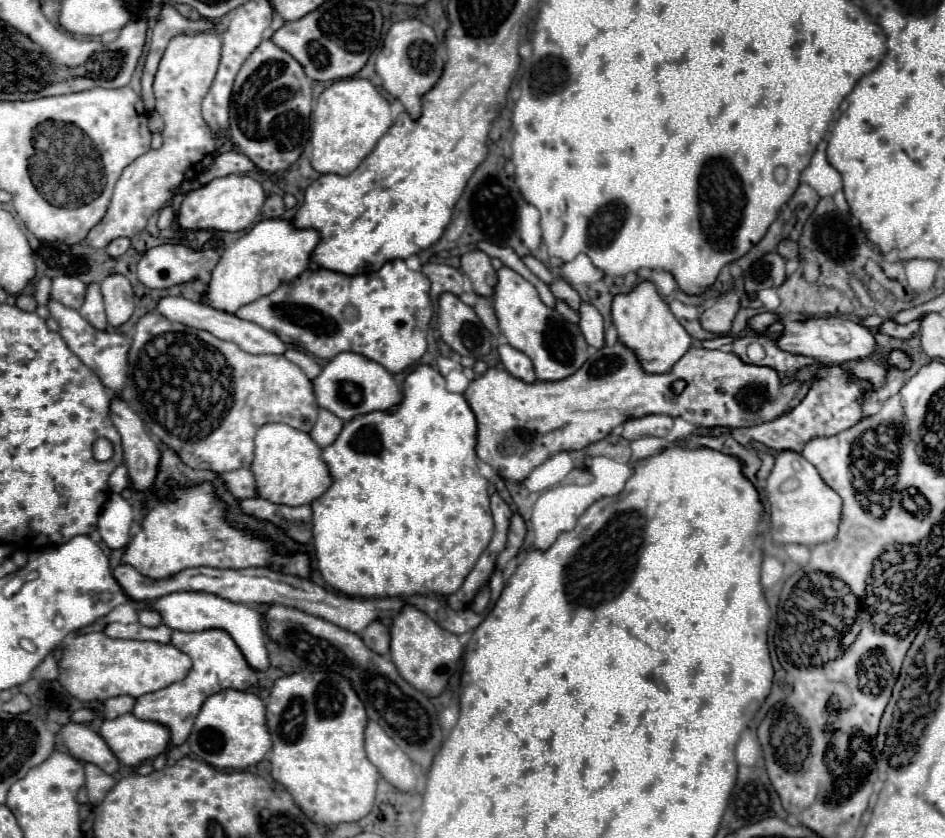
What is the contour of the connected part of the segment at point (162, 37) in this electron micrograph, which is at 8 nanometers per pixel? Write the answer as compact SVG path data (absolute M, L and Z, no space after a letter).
M162 6L160 12L160 20L154 26L154 34L152 34L152 44L150 44L150 52L146 58L146 66L144 66L144 74L142 74L142 98L144 98L144 106L148 110L154 110L154 92L152 92L152 82L158 70L158 64L162 60L162 54L168 46L168 42L178 36L178 34L200 34L206 30L212 30L214 24L210 20L186 20L184 16L180 16L180 12L172 6Z

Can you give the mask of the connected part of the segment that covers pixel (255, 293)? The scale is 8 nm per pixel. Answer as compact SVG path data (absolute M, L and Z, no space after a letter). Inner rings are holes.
M280 218L260 220L250 232L246 232L220 254L220 260L212 270L210 282L202 292L200 304L206 304L226 314L238 312L238 308L274 292L284 280L298 278L310 266L310 254L316 244L318 232L312 228L300 230L294 228L292 222Z

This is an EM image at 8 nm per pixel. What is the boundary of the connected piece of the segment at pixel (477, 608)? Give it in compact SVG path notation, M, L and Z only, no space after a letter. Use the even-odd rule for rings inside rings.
M486 584L484 588L480 588L480 592L476 594L476 598L474 598L474 602L472 602L472 610L474 612L482 612L486 606L488 606L488 602L490 602L490 586Z

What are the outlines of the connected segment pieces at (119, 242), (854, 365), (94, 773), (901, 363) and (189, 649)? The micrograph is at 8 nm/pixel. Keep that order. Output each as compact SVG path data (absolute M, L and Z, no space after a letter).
M116 238L114 242L110 242L110 246L106 248L106 252L110 256L122 256L128 248L130 248L130 238Z
M878 356L866 358L862 362L846 362L846 364L842 364L842 368L850 370L860 380L868 380L872 388L884 386L884 378L886 378L886 372L888 372L886 364L882 364L882 360Z
M86 764L86 788L88 788L88 800L92 806L100 804L114 784L116 780L110 774L98 770L98 766L94 764Z
M892 350L886 354L886 364L890 368L898 368L898 370L908 370L912 366L912 356L906 354L904 350Z
M176 630L172 634L172 644L188 654L192 658L192 670L188 672L188 678L182 682L176 682L168 688L144 694L136 698L132 714L140 720L152 720L170 730L170 746L180 746L188 740L194 718L202 706L202 702L222 690L234 688L234 690L246 690L248 686L256 684L256 672L246 664L242 652L238 650L236 642L230 638L228 632L224 630L202 630L202 632L180 632Z

